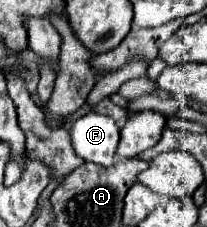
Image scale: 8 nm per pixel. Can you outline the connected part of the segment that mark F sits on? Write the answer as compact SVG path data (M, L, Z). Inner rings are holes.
M90 111L70 127L70 135L72 147L84 161L92 161L102 167L110 167L114 163L120 129L112 117Z

